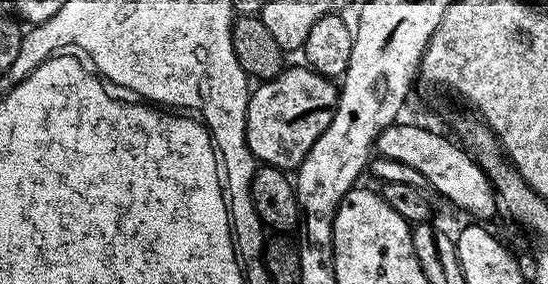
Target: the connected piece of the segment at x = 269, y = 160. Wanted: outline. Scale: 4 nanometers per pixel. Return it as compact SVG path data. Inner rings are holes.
M307 65L299 66L285 66L278 77L253 86L246 113L246 141L250 153L263 166L289 173L302 165L314 141L326 133L336 112L336 102L340 100L337 84L329 76L320 75Z

